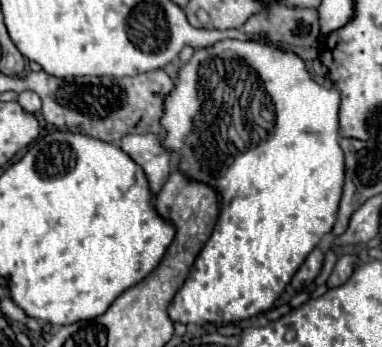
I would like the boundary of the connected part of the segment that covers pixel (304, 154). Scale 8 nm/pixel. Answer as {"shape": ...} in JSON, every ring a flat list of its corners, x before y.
{"shape":[[223,39,217,41,211,47,197,49,193,57,179,69,177,77,173,79,173,91,167,95,165,105,163,105,163,115,161,115,161,127,165,129,165,135,161,137,163,147,167,151,177,155,175,169,189,181,197,183,207,183,213,187,219,195,221,201,221,211,219,219,213,227,213,233,209,241,203,247,203,253,197,257,187,281,183,287,177,291,175,299,169,305,169,317,175,323,183,325,205,325,205,323,215,323,215,325,227,325,227,323,237,323,243,319,249,319,253,315,259,315,263,311,269,311,273,303,281,297,285,291,287,283,295,275,295,271,301,267,305,257,317,247,323,235,327,235,337,219,337,209,339,209,339,199,343,191,345,179,345,158,344,153,339,147,339,121,337,121,337,111,339,111,339,101,341,93,331,87,323,87,313,81,307,61,301,59,297,53,283,51,281,45,277,43,267,43,263,39,249,39,249,41,239,41,239,39]]}

